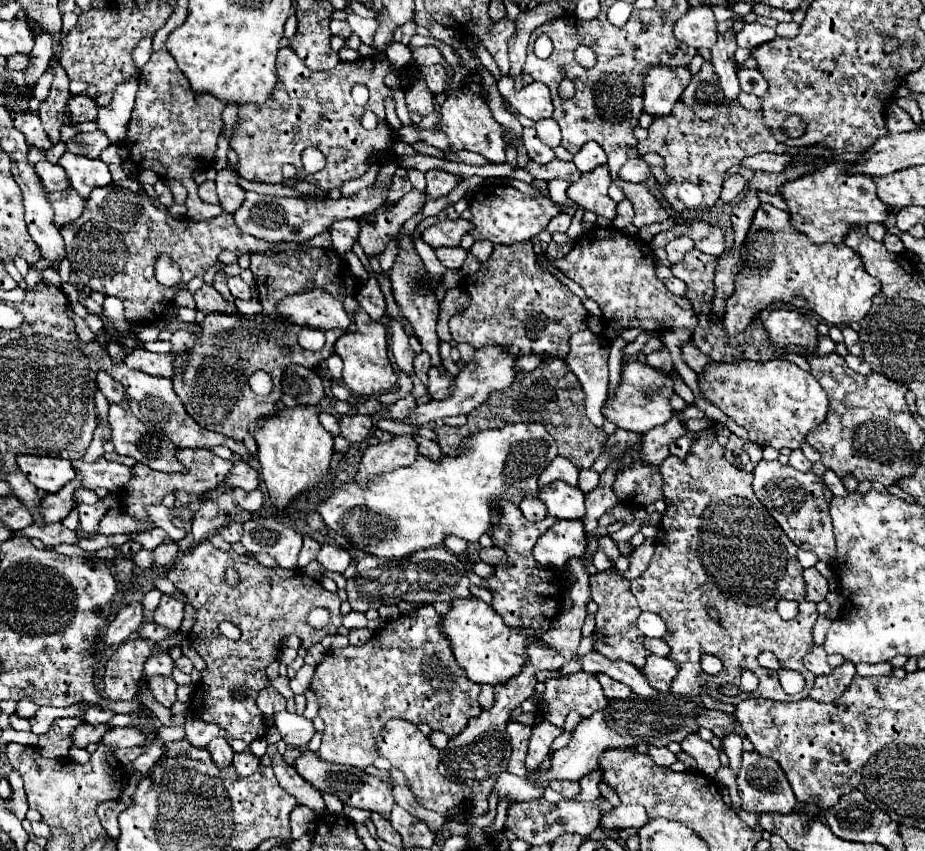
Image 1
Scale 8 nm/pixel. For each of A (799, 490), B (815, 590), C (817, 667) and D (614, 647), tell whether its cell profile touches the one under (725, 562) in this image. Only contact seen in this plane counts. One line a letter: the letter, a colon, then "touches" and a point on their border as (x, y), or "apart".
A: touches (771, 514)
B: touches (804, 588)
C: touches (803, 663)
D: touches (634, 597)

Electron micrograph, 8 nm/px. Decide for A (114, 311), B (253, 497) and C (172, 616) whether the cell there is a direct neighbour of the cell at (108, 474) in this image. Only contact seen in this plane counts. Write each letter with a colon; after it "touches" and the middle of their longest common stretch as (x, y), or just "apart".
A: apart
B: apart
C: apart

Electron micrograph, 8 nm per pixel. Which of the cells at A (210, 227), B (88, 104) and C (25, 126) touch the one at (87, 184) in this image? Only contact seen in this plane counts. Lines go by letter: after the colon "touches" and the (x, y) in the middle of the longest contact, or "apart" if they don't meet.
A: touches (96, 188)
B: apart
C: apart

